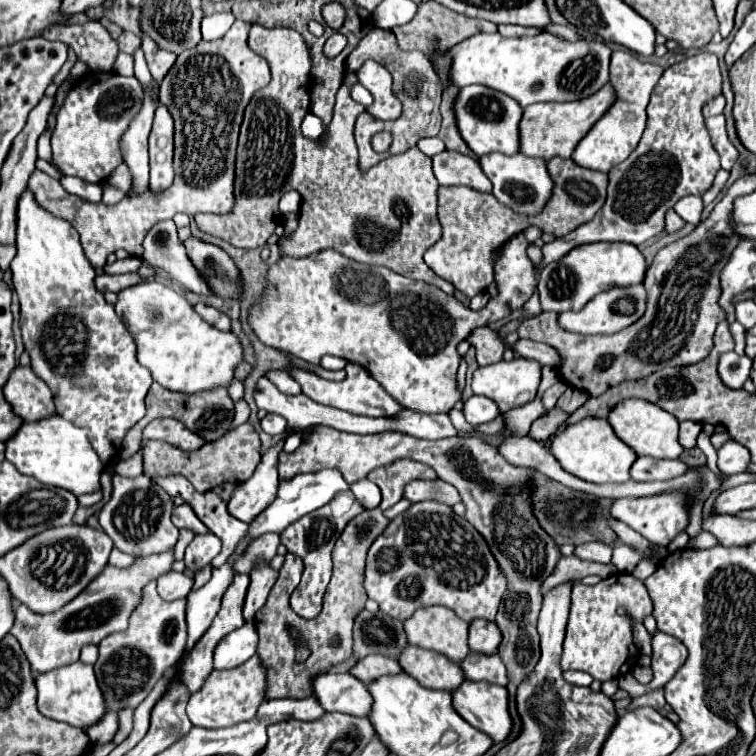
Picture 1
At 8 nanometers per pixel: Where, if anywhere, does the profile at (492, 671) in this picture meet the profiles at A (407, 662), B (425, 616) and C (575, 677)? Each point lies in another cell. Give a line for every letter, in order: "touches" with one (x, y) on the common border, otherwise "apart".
A: touches (462, 671)
B: touches (464, 658)
C: apart

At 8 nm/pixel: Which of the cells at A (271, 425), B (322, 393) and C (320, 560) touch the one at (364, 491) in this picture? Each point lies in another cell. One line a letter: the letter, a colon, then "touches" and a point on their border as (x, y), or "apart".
A: apart
B: apart
C: touches (357, 499)

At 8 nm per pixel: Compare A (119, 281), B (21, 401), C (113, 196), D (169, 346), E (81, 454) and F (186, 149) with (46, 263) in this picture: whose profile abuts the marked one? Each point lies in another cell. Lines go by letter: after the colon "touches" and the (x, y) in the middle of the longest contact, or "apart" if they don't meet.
A: touches (96, 285)
B: touches (46, 384)
C: apart
D: touches (134, 343)
E: touches (87, 436)
F: touches (64, 220)

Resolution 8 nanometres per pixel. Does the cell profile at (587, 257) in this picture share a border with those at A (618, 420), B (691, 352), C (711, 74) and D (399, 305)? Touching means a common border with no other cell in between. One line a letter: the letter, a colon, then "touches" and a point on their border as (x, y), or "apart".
A: apart
B: touches (644, 273)
C: touches (586, 243)
D: touches (537, 282)

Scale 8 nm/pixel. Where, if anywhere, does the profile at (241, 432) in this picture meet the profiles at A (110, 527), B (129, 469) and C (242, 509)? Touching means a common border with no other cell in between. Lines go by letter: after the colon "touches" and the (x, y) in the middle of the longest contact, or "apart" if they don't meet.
A: touches (148, 476)
B: touches (141, 460)
C: touches (252, 473)

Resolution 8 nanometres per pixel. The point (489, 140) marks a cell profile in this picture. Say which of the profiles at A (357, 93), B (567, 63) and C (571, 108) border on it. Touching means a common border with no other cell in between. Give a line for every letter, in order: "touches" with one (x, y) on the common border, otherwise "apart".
A: apart
B: touches (495, 90)
C: touches (518, 129)

